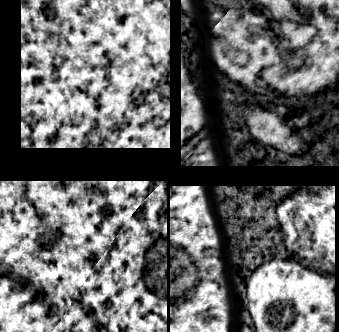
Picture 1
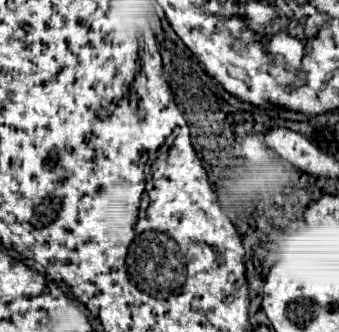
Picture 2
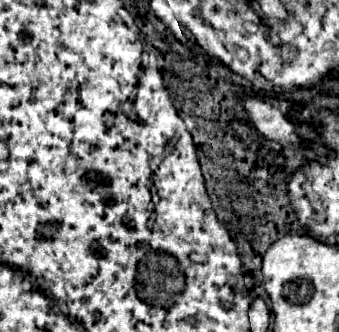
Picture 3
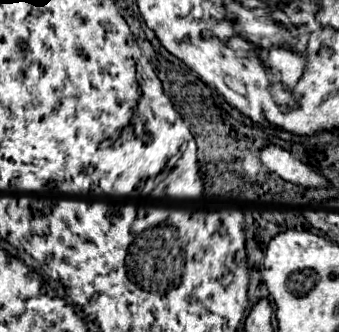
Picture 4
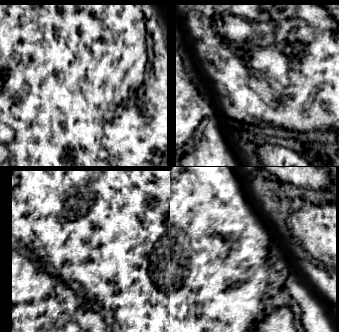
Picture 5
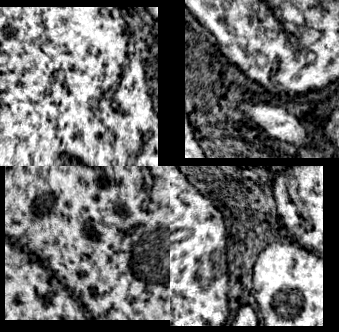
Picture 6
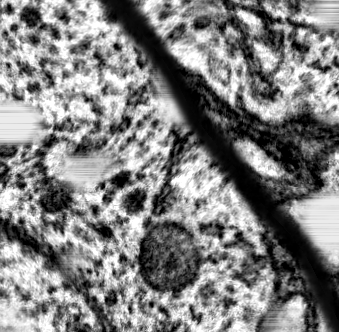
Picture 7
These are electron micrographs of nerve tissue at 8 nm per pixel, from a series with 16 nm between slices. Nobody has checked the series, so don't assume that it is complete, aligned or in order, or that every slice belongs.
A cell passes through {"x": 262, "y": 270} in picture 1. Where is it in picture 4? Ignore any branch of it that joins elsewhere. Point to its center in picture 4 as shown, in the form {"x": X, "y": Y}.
{"x": 311, "y": 277}

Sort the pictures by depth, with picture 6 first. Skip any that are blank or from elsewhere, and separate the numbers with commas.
6, 3, 1, 7, 4, 2, 5

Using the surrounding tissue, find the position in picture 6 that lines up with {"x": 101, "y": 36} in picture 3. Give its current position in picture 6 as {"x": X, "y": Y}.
{"x": 86, "y": 29}

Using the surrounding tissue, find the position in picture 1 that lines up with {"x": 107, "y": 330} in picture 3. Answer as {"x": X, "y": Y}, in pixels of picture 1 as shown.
{"x": 117, "y": 319}

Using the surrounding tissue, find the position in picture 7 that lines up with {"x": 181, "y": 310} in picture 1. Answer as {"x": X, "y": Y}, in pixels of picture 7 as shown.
{"x": 182, "y": 291}

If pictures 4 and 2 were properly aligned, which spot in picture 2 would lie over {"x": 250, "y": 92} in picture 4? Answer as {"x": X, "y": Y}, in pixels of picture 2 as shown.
{"x": 253, "y": 77}

